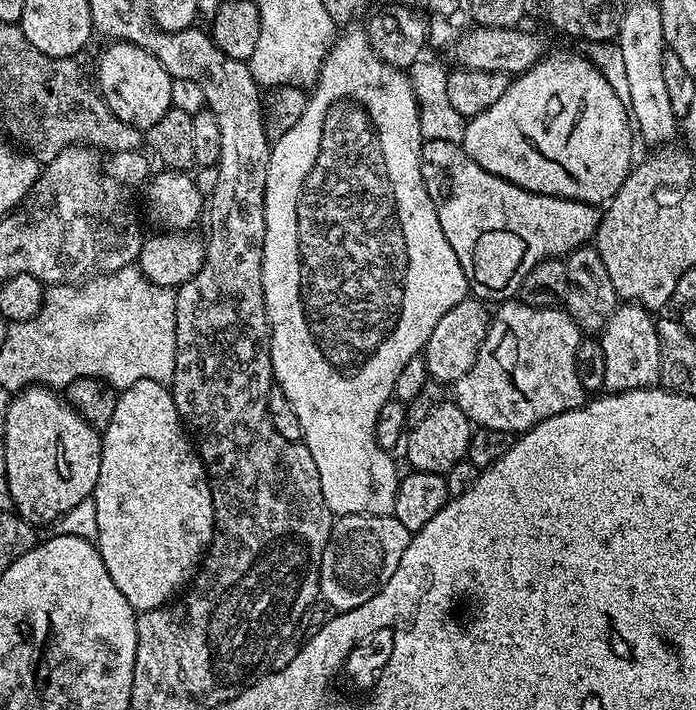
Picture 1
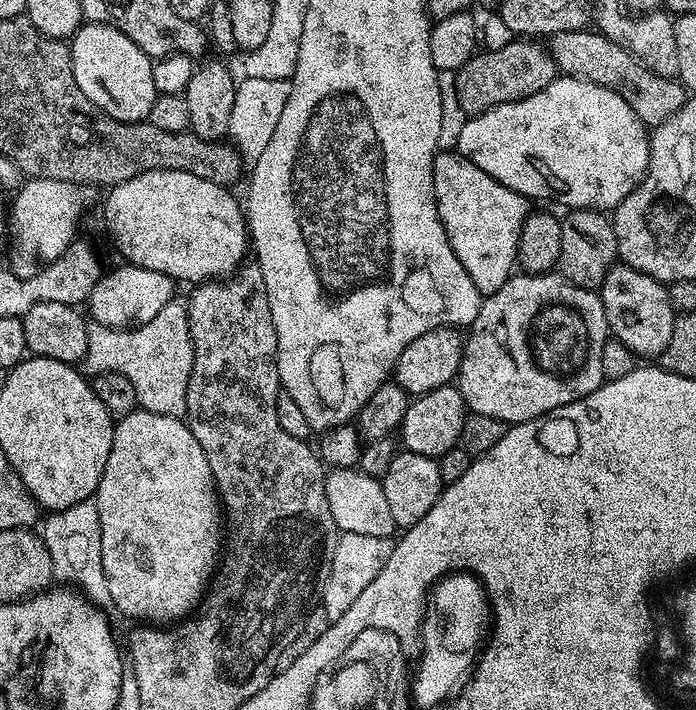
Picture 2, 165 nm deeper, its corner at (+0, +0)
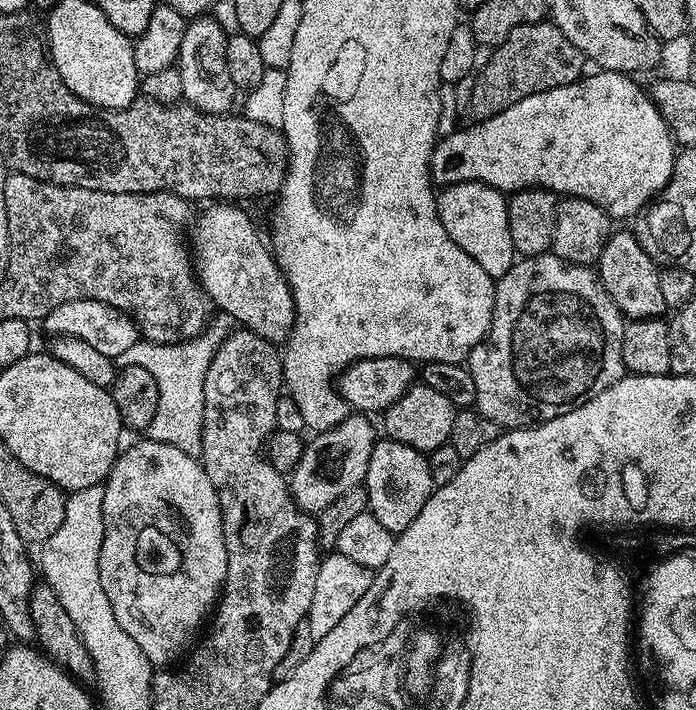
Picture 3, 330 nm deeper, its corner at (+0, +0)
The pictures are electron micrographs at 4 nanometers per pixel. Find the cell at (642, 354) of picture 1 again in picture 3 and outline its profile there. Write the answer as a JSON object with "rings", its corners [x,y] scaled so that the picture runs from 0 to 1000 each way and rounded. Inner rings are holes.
{"rings":[[[881,325],[862,359],[859,382],[865,403],[876,414],[876,420],[882,420],[892,445],[902,451],[921,451],[955,444],[951,407],[945,399],[948,377],[943,368],[934,363],[934,358],[928,358],[928,352],[917,341],[912,325]]]}

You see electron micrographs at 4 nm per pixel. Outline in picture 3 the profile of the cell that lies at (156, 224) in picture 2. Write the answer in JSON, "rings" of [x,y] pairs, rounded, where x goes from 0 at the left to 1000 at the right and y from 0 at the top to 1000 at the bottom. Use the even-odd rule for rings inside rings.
{"rings":[[[310,285],[287,307],[284,327],[276,334],[279,376],[287,400],[296,408],[300,423],[316,435],[345,454],[358,468],[365,468],[395,485],[409,483],[421,465],[425,452],[422,423],[414,394],[398,375],[395,359],[389,351],[374,338],[374,332],[361,307],[341,289],[330,285]]]}

